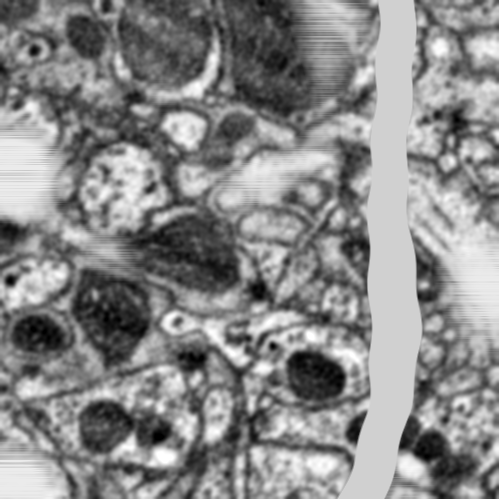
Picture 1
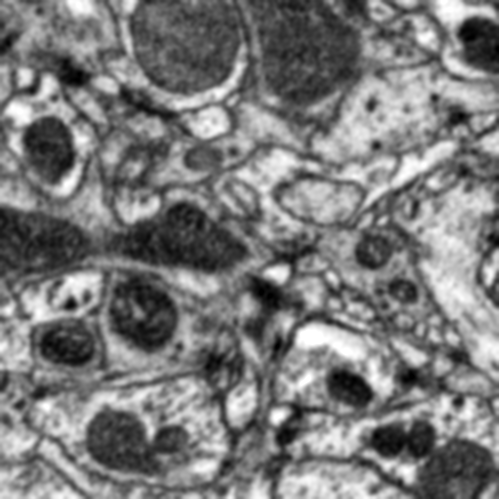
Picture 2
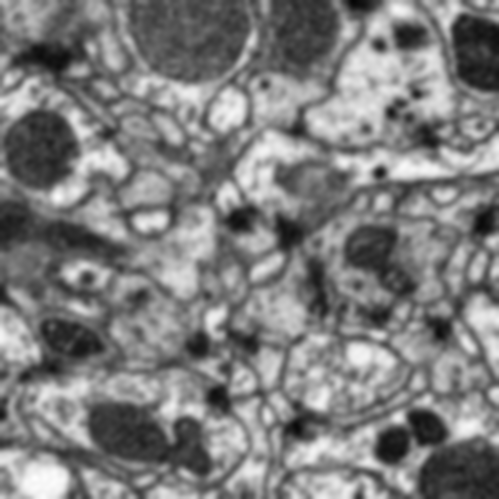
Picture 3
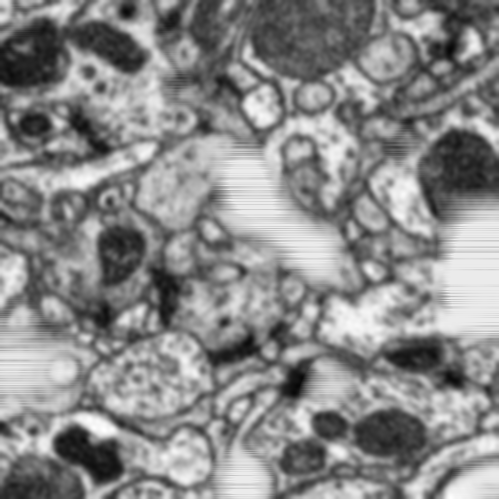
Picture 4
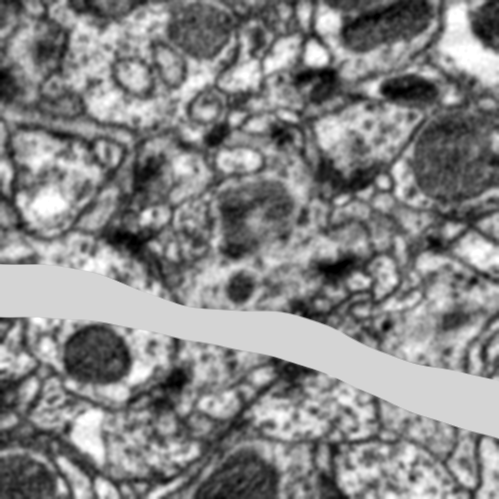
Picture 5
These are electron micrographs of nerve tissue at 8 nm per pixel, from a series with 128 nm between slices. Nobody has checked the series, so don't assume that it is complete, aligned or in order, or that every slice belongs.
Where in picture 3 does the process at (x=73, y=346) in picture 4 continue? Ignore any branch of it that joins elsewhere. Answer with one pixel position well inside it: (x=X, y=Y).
(x=452, y=369)

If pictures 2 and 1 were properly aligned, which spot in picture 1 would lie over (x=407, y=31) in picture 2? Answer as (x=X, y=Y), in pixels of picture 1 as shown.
(x=421, y=40)

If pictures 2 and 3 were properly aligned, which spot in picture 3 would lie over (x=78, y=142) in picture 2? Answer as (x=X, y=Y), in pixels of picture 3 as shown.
(x=75, y=139)

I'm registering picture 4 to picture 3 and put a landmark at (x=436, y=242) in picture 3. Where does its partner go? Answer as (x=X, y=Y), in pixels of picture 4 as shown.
(x=57, y=253)

